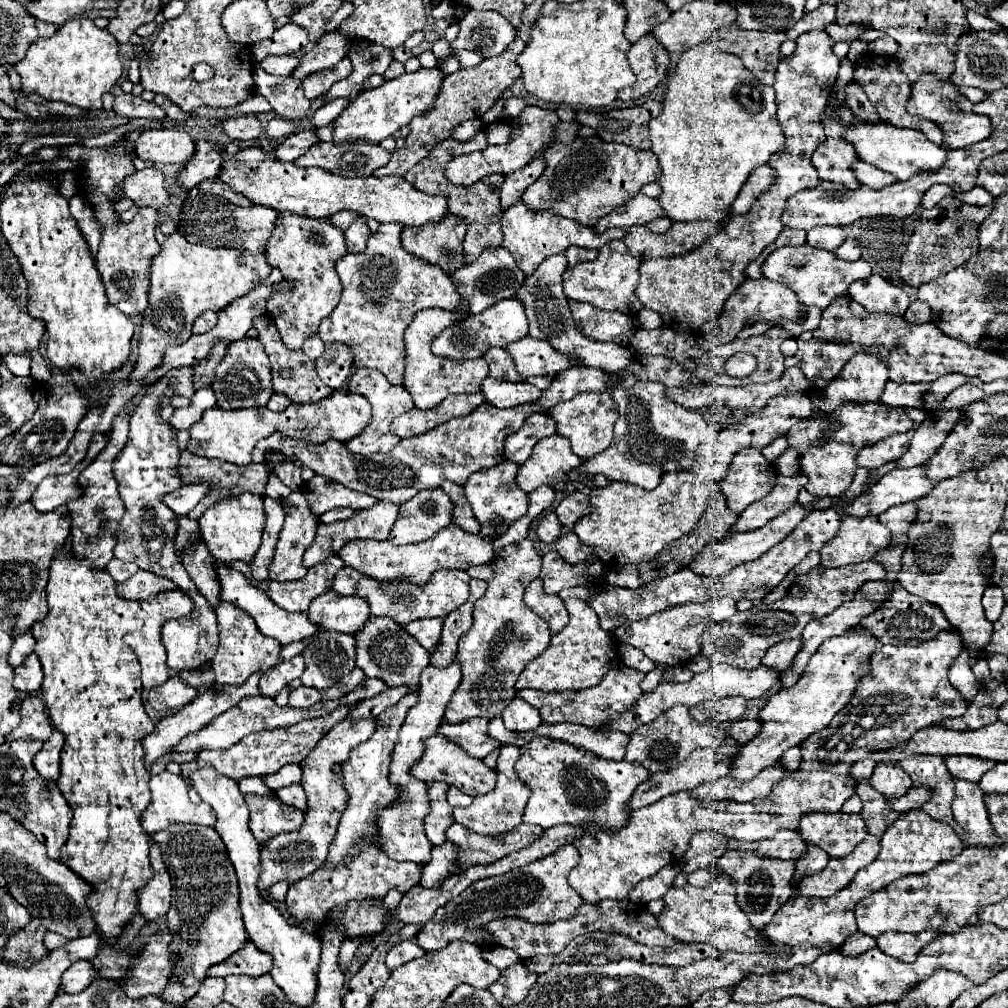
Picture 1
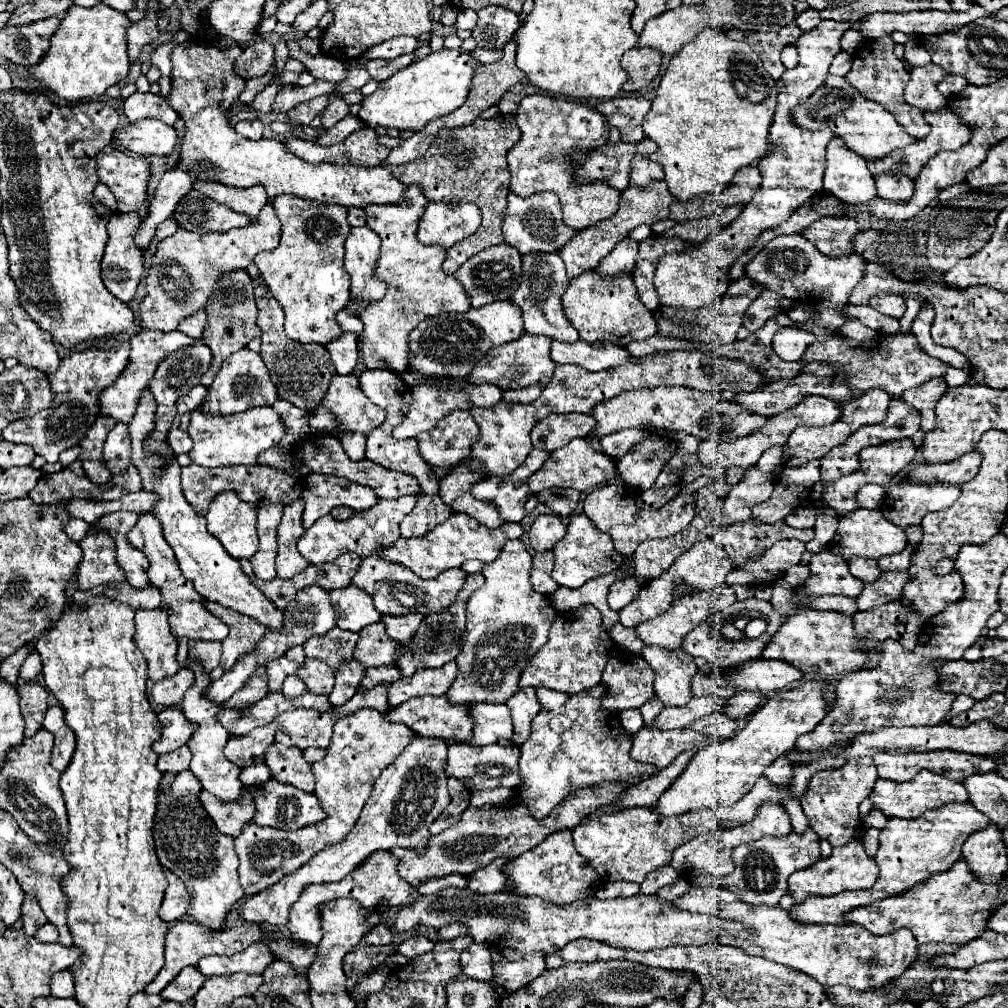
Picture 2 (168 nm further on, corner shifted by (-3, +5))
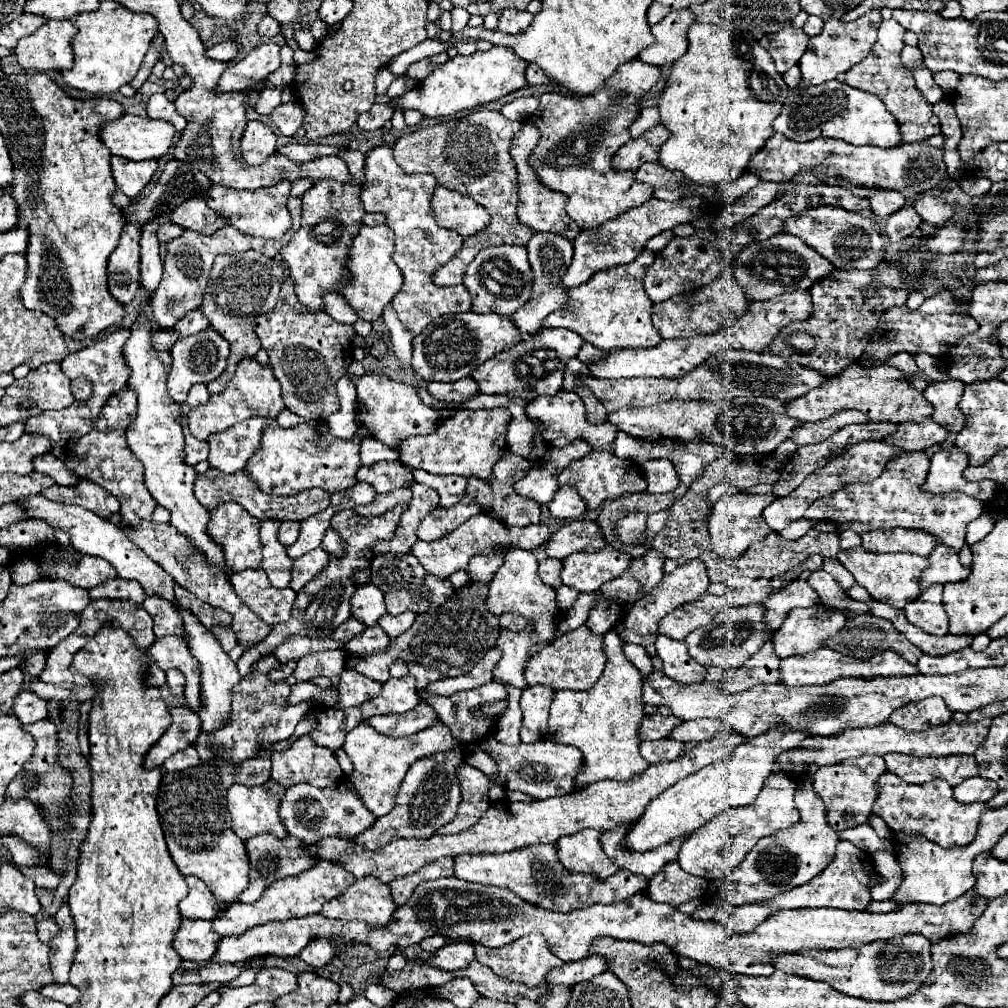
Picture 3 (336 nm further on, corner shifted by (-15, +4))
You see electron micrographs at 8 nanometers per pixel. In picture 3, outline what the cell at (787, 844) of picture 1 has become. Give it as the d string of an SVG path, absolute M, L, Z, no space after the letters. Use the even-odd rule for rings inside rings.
M773 773L759 797L755 799L755 803L747 805L747 807L737 807L737 809L729 809L717 817L713 817L707 825L703 825L703 829L691 833L685 843L681 845L679 851L679 865L683 871L703 877L703 879L721 879L727 873L731 873L731 869L735 869L743 857L755 847L757 839L789 829L791 825L799 823L799 811L795 809L793 803L793 793L795 793L795 783L785 775L785 773Z

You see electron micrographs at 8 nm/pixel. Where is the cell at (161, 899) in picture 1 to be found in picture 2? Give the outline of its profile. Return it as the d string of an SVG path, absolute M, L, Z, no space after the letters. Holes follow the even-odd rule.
M165 872L165 876L169 880L169 886L167 886L165 900L161 904L159 916L163 922L171 924L171 922L181 920L187 914L187 906L191 902L191 896L189 896L183 880L179 880L173 872Z

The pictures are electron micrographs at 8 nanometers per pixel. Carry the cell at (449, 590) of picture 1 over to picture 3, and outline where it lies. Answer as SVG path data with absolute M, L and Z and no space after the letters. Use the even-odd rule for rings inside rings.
M387 553L387 555L373 557L371 583L383 591L387 613L391 613L391 615L399 615L405 611L425 613L429 609L443 605L447 601L447 597L451 597L451 593L455 591L447 579L437 579L431 573L427 573L423 569L423 565L411 553L405 553L405 555Z

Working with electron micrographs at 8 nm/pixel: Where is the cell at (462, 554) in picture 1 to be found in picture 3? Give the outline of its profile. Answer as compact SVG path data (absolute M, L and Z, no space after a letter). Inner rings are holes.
M479 513L475 517L469 517L465 523L461 523L455 531L451 531L447 537L441 537L433 543L425 543L425 541L417 541L411 549L411 555L415 555L419 559L419 563L435 577L443 577L449 579L455 571L467 569L469 559L475 555L503 555L505 549L509 547L521 547L521 549L529 549L533 551L535 547L539 547L543 541L549 539L549 529L547 525L527 525L527 527L505 527L503 523Z

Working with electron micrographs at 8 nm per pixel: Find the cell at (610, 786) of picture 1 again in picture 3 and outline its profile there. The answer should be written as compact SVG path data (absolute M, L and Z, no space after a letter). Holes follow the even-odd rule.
M613 629L605 633L603 649L607 651L607 663L605 663L603 675L597 679L593 689L589 689L589 691L555 691L555 699L551 703L547 739L555 741L555 743L577 747L581 751L581 755L583 755L583 765L581 765L579 773L575 775L573 791L579 791L579 789L583 789L583 785L591 785L591 783L603 781L603 779L625 781L625 779L631 779L633 775L643 773L649 767L649 763L643 761L643 757L639 755L639 745L641 745L639 725L641 725L641 721L645 717L643 703L641 703L641 685L643 685L641 673L623 655L621 639Z

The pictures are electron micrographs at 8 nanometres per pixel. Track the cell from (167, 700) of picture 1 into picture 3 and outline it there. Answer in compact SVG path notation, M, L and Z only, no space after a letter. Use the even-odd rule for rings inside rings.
M177 669L167 671L167 687L175 697L181 697L185 693L185 677Z

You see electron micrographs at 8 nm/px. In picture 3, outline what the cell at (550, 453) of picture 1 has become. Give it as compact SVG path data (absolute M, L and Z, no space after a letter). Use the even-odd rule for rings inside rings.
M601 449L591 451L583 459L573 461L571 465L567 465L561 471L561 475L557 477L557 481L559 481L559 485L571 485L571 487L575 487L577 493L585 499L587 509L595 509L595 507L599 507L607 499L611 501L611 499L617 499L617 497L621 497L625 493L641 493L641 491L647 489L645 477L643 477L643 473L641 473L641 469L639 469L637 463L633 467L631 461L619 459L613 453L601 451Z

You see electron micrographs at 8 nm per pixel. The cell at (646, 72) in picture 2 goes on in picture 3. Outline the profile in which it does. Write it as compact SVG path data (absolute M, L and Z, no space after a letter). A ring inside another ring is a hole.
M639 59L623 63L607 85L591 97L565 97L559 93L543 93L531 123L541 131L541 141L529 155L529 165L535 169L541 185L551 191L561 191L569 197L566 212L581 227L599 227L621 213L643 205L653 197L647 183L639 183L631 171L613 171L611 159L631 135L629 125L635 121L637 101L659 81L661 69Z

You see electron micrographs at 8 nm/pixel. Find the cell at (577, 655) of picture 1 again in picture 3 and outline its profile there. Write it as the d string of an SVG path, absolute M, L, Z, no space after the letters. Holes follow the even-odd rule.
M581 625L577 629L563 633L549 647L535 653L529 659L529 665L525 669L525 679L529 685L547 685L555 691L557 689L587 691L601 677L605 661L607 661L607 655L603 651L603 635L591 633L591 629L587 629L587 625Z

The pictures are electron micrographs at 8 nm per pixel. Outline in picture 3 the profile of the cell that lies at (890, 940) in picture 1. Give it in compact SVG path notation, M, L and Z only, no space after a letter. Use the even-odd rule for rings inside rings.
M903 935L889 941L873 941L867 945L859 945L855 949L829 949L827 953L787 953L787 957L775 957L775 969L801 975L815 981L827 981L833 989L861 999L871 1001L895 1001L901 997L907 997L919 989L919 985L927 979L931 971L931 953L929 953L931 941L923 935Z

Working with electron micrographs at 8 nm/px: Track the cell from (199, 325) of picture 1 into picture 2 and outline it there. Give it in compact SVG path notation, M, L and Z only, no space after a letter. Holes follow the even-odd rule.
M197 310L193 316L187 316L185 320L181 320L179 326L177 326L177 330L183 332L183 334L187 334L187 336L191 336L191 338L201 338L205 324L207 324L205 310Z

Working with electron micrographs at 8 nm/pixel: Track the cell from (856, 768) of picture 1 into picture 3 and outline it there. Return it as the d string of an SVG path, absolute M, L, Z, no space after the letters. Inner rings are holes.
M855 757L841 761L837 765L829 765L819 769L819 773L813 775L813 789L821 797L825 811L827 811L827 821L835 831L845 831L849 827L857 827L865 823L871 815L871 807L877 797L877 787L875 781L887 771L883 757Z

